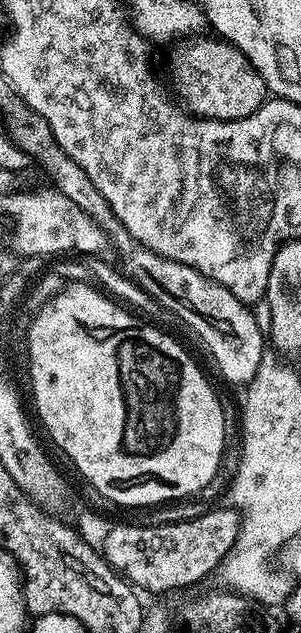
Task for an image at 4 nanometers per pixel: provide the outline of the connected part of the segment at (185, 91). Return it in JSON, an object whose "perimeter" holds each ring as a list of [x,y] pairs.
{"perimeter":[[[202,35],[179,39],[170,52],[170,84],[177,103],[204,120],[248,118],[268,99],[264,78],[239,48],[213,35]]]}

